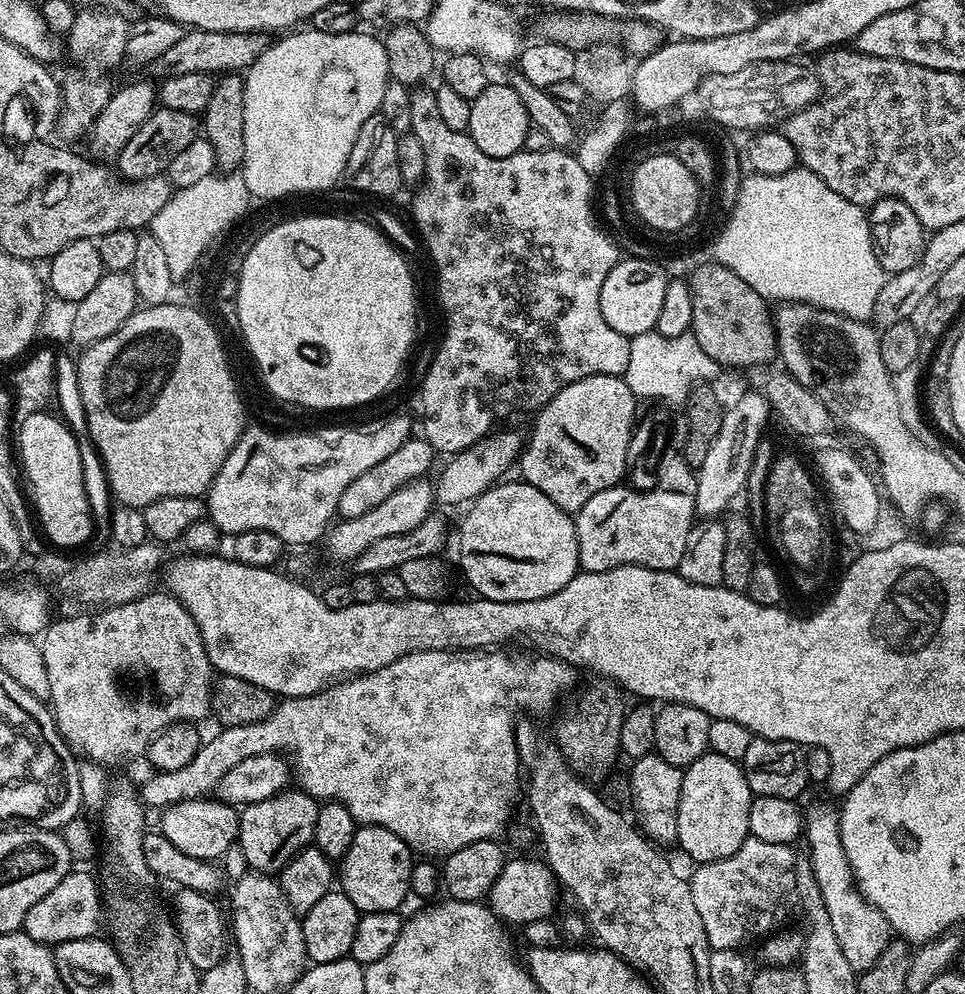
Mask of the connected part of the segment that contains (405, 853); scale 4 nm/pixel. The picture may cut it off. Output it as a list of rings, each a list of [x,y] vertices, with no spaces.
[[[373,824],[357,827],[354,842],[338,864],[338,888],[360,913],[395,912],[410,896],[414,853],[398,834]]]

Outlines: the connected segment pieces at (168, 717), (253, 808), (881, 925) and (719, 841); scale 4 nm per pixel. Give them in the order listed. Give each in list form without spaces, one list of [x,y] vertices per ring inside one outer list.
[[[149,591],[147,594],[139,596],[137,600],[120,604],[117,608],[105,608],[92,615],[77,614],[75,616],[64,616],[59,618],[60,620],[53,619],[42,633],[39,646],[42,650],[42,658],[46,662],[46,674],[50,677],[48,700],[50,701],[52,716],[56,720],[56,729],[60,731],[60,737],[65,740],[77,757],[93,760],[95,764],[101,766],[124,764],[127,760],[134,759],[135,756],[143,757],[147,753],[149,742],[166,726],[199,722],[198,720],[202,719],[204,715],[207,717],[212,711],[214,669],[206,654],[202,634],[198,630],[194,618],[186,610],[186,606],[182,606],[182,602],[178,602],[175,596],[167,591],[156,591]]]
[[[285,790],[263,802],[245,804],[239,809],[238,843],[246,856],[249,869],[265,874],[278,874],[302,849],[313,843],[314,826],[318,822],[320,804],[310,794]]]
[[[816,800],[804,812],[803,835],[808,836],[806,847],[809,860],[813,864],[814,878],[821,887],[825,899],[826,911],[830,914],[834,935],[842,946],[843,954],[857,974],[870,970],[874,962],[881,957],[887,944],[894,939],[892,927],[886,922],[882,910],[875,908],[860,891],[852,879],[852,867],[842,850],[840,837],[840,813],[837,805],[828,800]]]
[[[711,750],[705,752],[702,758],[698,758],[690,767],[684,769],[684,777],[682,778],[682,794],[678,798],[678,834],[676,835],[676,844],[678,845],[678,848],[681,848],[681,850],[684,851],[690,859],[696,860],[692,862],[695,862],[697,865],[721,860],[730,854],[734,854],[734,850],[738,850],[738,846],[742,846],[742,842],[747,840],[749,837],[748,823],[750,822],[750,802],[752,801],[752,798],[752,791],[744,777],[744,769],[739,763],[737,763],[737,761],[731,760],[730,758],[722,758],[722,754],[718,754]]]

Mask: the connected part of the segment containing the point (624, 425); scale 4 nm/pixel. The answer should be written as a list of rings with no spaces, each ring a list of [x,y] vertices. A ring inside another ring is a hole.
[[[598,374],[570,382],[570,386],[558,390],[558,394],[554,394],[550,402],[535,413],[532,433],[526,436],[518,461],[519,479],[542,490],[542,494],[546,494],[546,498],[550,498],[550,502],[554,502],[563,512],[579,512],[586,502],[590,502],[590,498],[594,498],[594,494],[602,494],[602,490],[617,487],[623,481],[620,479],[624,471],[629,471],[626,450],[630,446],[634,421],[637,419],[636,404],[638,398],[623,376]]]

